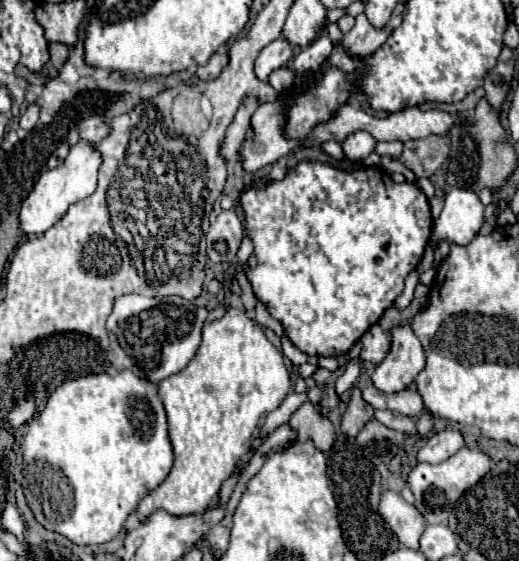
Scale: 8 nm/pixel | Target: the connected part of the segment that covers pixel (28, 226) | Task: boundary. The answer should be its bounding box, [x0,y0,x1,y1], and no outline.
[19,143,99,235]

